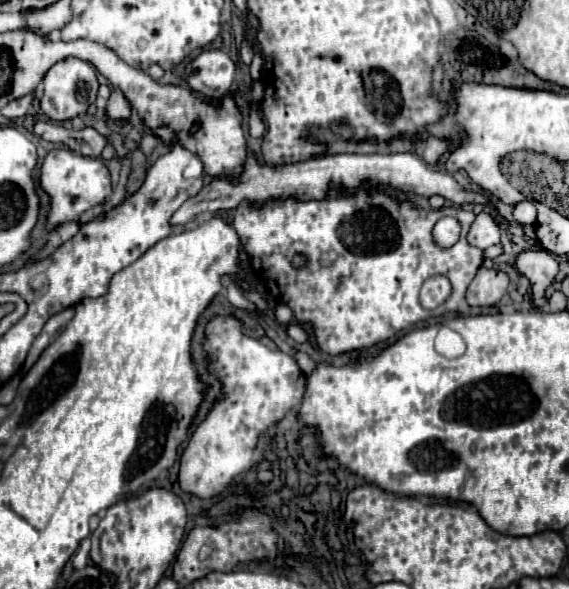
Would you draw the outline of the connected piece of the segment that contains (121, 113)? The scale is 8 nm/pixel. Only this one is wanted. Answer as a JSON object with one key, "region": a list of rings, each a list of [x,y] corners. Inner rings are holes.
{"region":[[[112,89],[112,95],[106,101],[106,117],[120,123],[132,117],[132,107],[120,89]]]}

